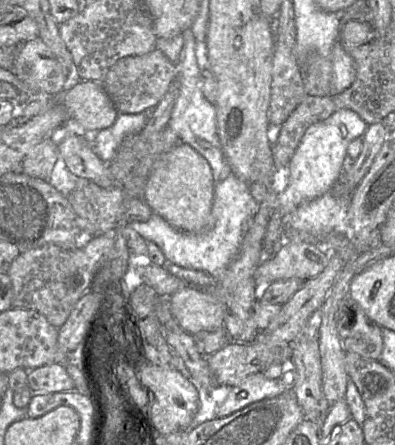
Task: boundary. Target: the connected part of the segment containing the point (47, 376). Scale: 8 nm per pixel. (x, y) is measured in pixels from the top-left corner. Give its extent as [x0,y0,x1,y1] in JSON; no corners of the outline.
[27,363,75,394]

